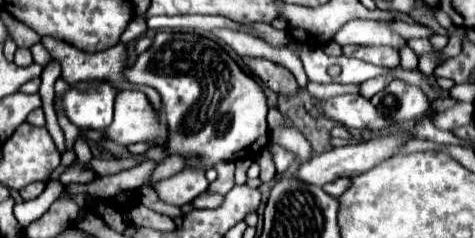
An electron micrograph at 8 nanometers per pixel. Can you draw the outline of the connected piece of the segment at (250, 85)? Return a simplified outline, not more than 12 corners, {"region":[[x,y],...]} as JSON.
{"region":[[158,32],[126,76],[160,92],[160,180],[184,206],[216,162],[268,146],[262,86],[220,44]]}

